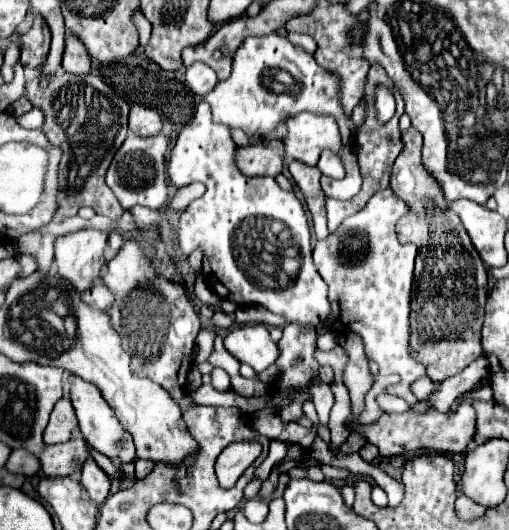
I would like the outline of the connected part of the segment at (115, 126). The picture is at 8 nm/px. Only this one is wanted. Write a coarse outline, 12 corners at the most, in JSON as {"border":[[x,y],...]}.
{"border":[[57,74],[25,98],[63,150],[57,220],[119,220],[105,172],[129,104],[99,76]]}

